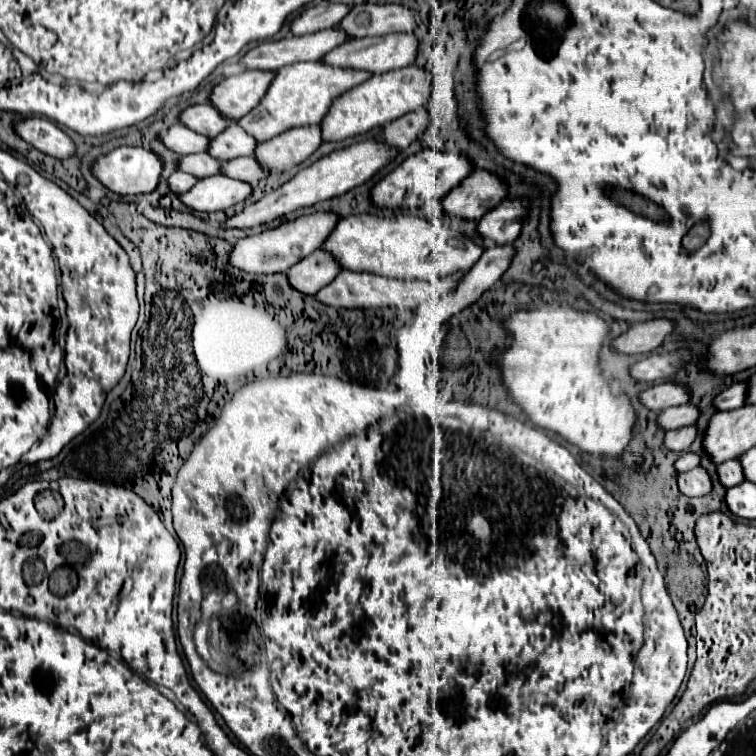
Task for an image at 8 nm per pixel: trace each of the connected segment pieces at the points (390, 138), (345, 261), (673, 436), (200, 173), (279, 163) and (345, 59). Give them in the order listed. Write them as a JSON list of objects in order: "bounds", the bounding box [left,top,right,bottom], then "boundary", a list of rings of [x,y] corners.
[{"bounds":[383,107,433,149],"boundary":[[[421,107],[413,113],[407,113],[395,121],[391,121],[389,127],[385,127],[385,131],[383,131],[383,139],[399,149],[405,149],[429,129],[431,121],[433,121],[431,111],[427,107]]]},{"bounds":[321,215,483,279],"boundary":[[[351,215],[337,223],[335,231],[321,245],[331,251],[343,269],[369,271],[395,279],[431,279],[451,271],[469,269],[483,253],[483,247],[443,221],[429,221],[419,215]]]},{"bounds":[665,425,697,451],"boundary":[[[695,425],[679,427],[679,429],[665,433],[665,447],[671,451],[687,451],[691,447],[691,443],[695,441],[695,437],[697,437]]]},{"bounds":[179,153,223,179],"boundary":[[[203,153],[203,155],[187,155],[187,157],[181,157],[179,167],[181,167],[181,171],[191,173],[191,175],[203,179],[203,177],[219,175],[223,163],[219,159],[215,159],[215,157],[211,157],[209,153]]]},{"bounds":[255,125,323,171],"boundary":[[[303,125],[283,131],[281,135],[259,143],[255,157],[271,171],[283,171],[291,163],[305,161],[323,143],[321,125]]]},{"bounds":[323,33,421,73],"boundary":[[[391,33],[381,37],[363,37],[363,39],[351,39],[347,45],[337,47],[327,57],[323,57],[325,63],[337,65],[337,67],[351,67],[351,69],[365,69],[371,73],[385,73],[391,69],[401,69],[411,65],[421,49],[421,39],[413,33]]]}]

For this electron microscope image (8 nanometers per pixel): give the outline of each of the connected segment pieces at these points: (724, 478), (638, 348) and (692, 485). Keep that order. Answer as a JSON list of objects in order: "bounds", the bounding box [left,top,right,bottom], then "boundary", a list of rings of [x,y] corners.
[{"bounds":[719,459,745,489],"boundary":[[[731,459],[731,461],[721,463],[721,465],[719,465],[719,479],[721,479],[721,483],[723,483],[727,489],[743,483],[743,481],[745,481],[745,473],[743,473],[743,467],[741,467],[739,459]]]},{"bounds":[613,319,675,353],"boundary":[[[651,319],[645,323],[633,323],[627,333],[613,341],[613,347],[621,353],[649,353],[657,349],[675,331],[671,319]]]},{"bounds":[679,467,713,497],"boundary":[[[695,467],[691,471],[679,473],[679,491],[687,497],[703,497],[709,495],[713,489],[711,477],[705,467]]]}]

